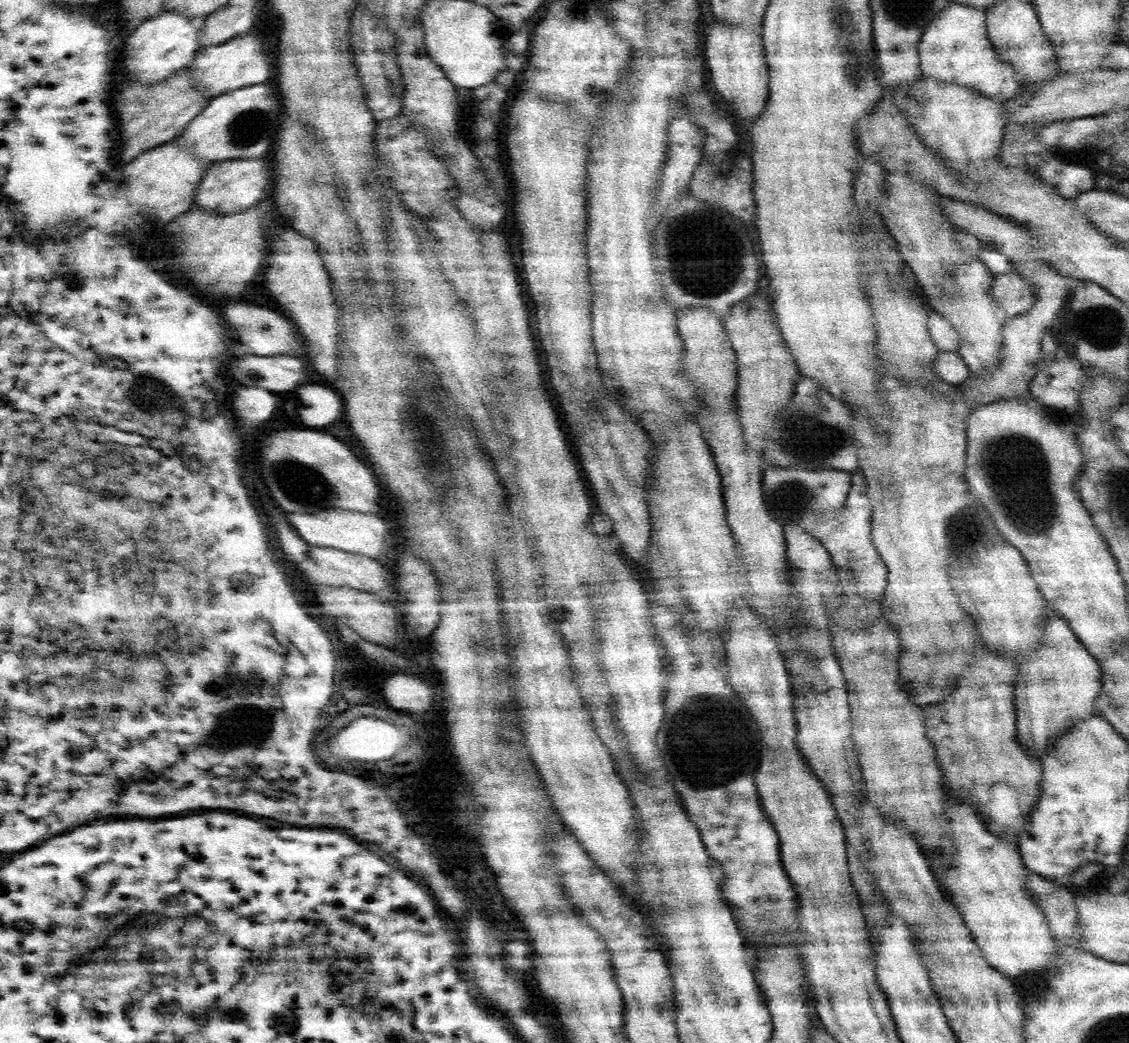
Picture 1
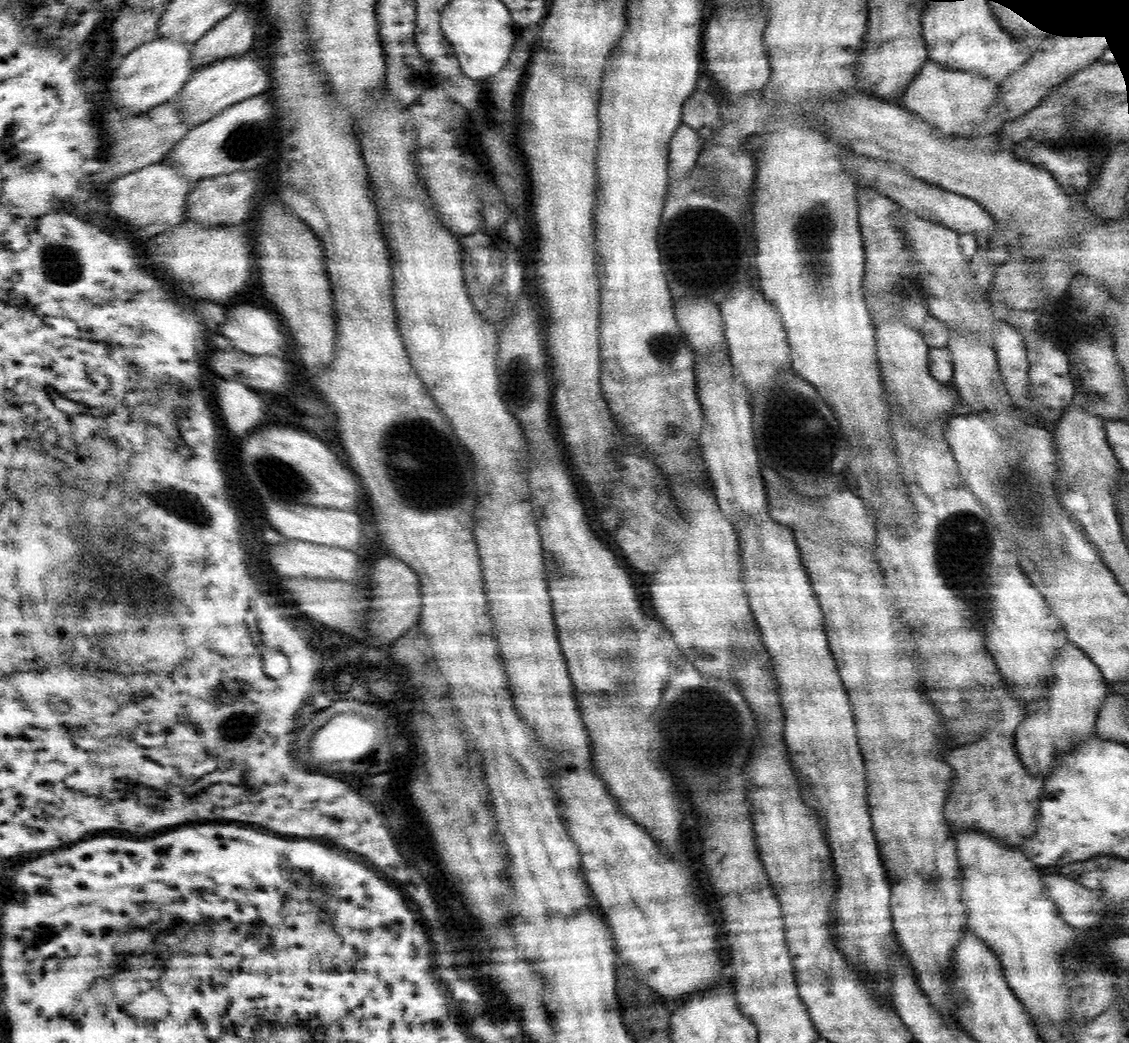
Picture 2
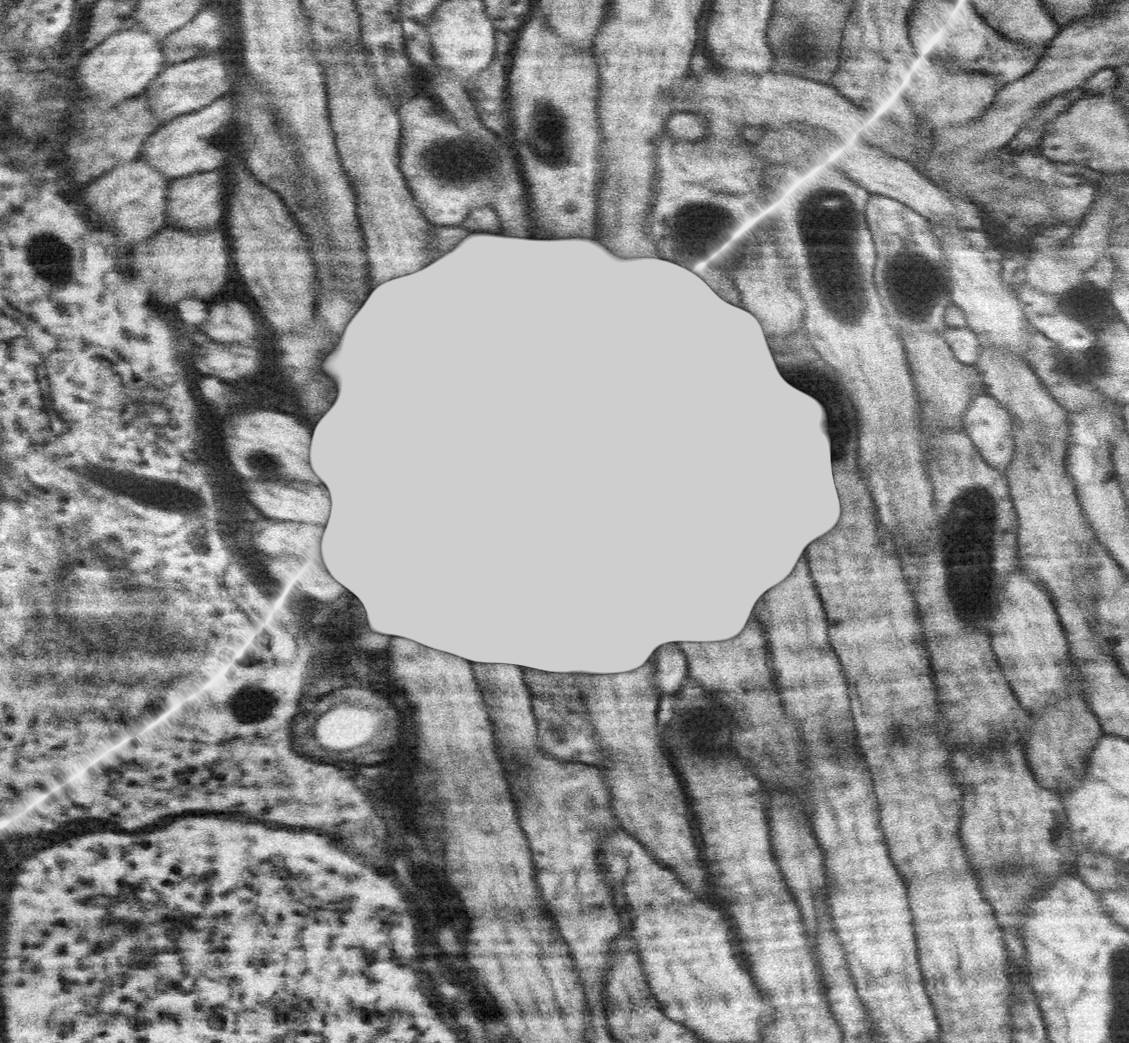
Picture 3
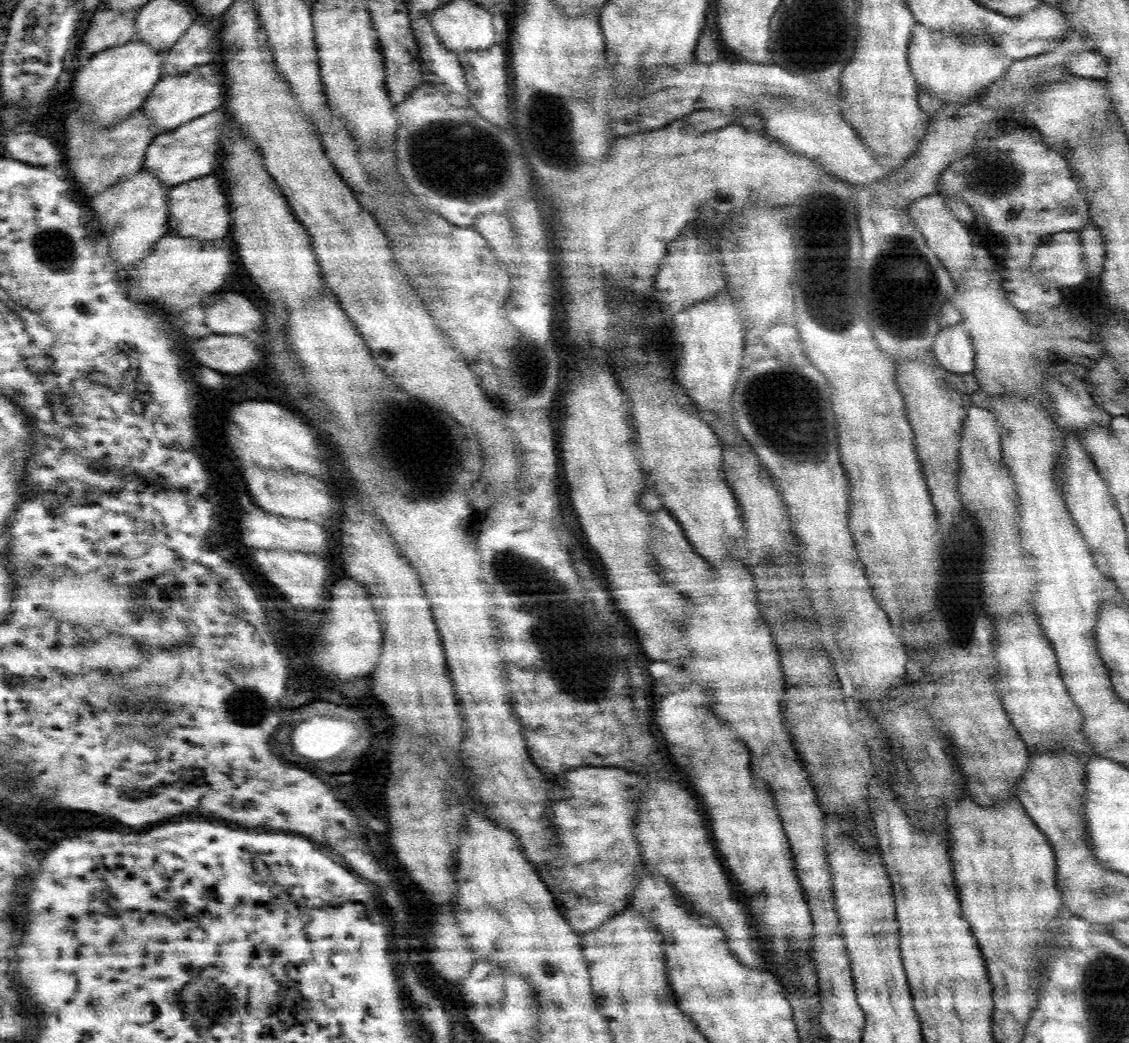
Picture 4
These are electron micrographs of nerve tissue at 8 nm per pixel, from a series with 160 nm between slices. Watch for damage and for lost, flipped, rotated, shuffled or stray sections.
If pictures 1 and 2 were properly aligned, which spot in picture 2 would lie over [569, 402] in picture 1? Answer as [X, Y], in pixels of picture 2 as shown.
[572, 415]

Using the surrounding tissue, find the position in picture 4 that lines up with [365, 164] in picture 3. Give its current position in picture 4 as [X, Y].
[369, 163]

